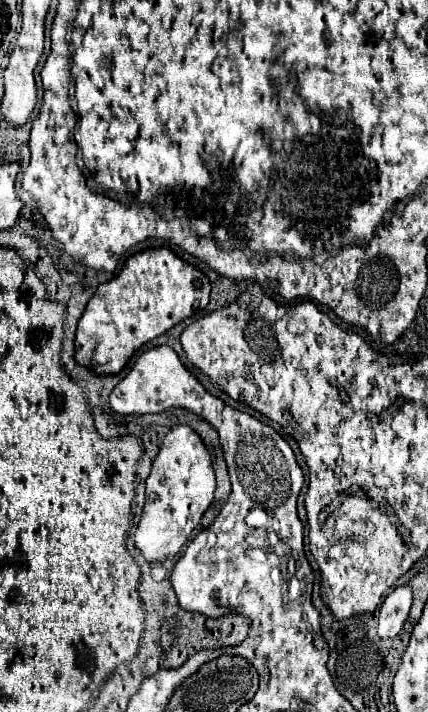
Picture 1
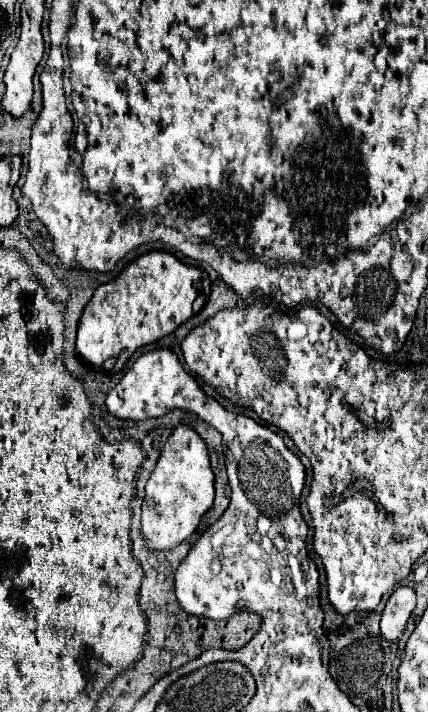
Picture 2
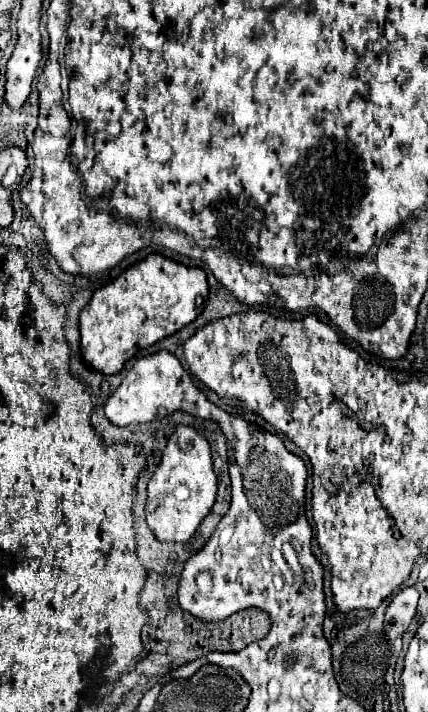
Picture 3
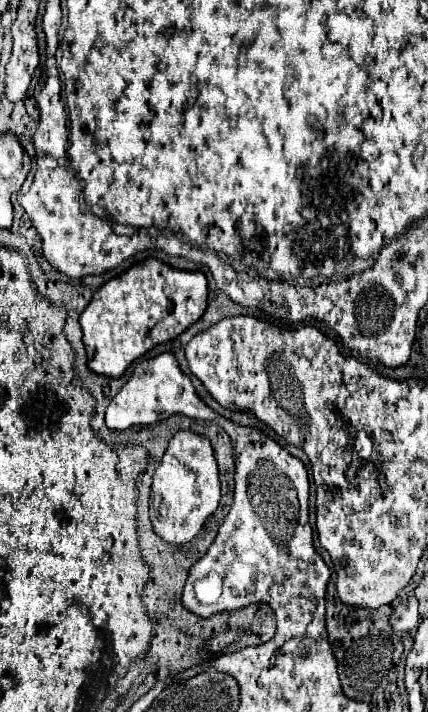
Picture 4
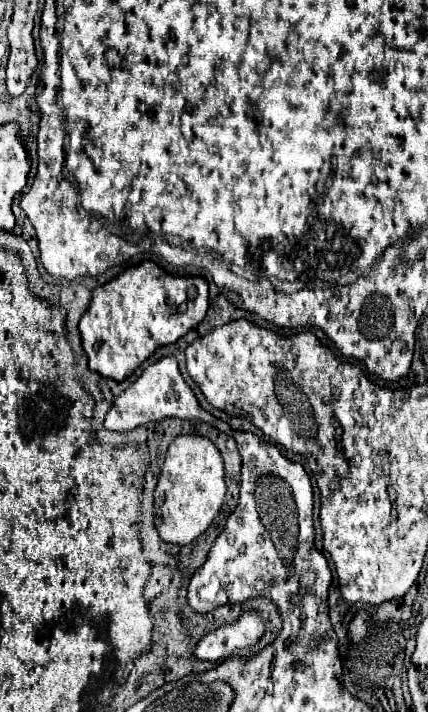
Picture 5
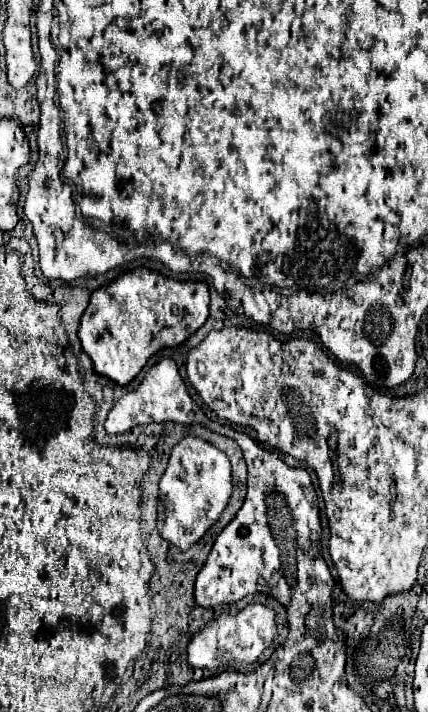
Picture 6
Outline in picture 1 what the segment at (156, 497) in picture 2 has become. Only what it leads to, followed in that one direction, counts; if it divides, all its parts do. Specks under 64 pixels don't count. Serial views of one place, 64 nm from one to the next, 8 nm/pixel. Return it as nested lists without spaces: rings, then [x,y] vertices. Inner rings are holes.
[[[174,426],[166,434],[158,456],[152,462],[152,472],[146,480],[146,506],[134,534],[134,544],[146,562],[174,558],[180,552],[190,532],[198,526],[202,514],[212,504],[214,490],[216,480],[212,470],[212,456],[204,442],[190,426]]]

